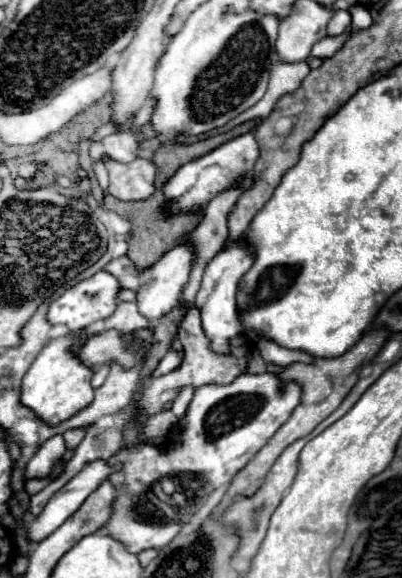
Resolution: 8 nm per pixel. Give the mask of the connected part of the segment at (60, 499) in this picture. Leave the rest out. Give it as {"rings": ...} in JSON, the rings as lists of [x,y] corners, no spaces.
{"rings":[[[97,459],[87,463],[83,471],[79,471],[53,499],[47,503],[45,511],[31,523],[29,527],[29,541],[41,541],[51,535],[57,527],[61,527],[81,505],[83,501],[115,471],[115,467],[105,461]]]}

